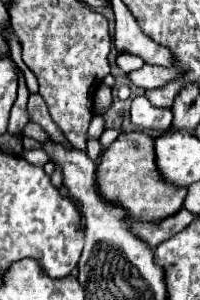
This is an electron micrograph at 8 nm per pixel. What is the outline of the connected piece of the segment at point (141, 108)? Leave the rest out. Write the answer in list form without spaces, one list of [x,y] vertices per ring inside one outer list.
[[[145,96],[133,98],[131,122],[141,130],[167,130],[171,126],[171,108],[157,108]]]

